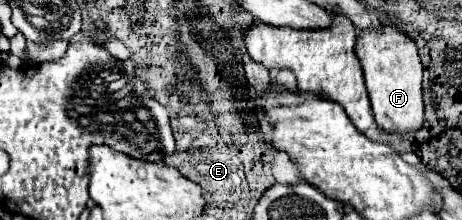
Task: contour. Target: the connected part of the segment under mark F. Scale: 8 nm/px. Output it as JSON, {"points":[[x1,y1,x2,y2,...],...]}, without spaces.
{"points":[[386,26,376,32,360,32,356,36,356,56,364,70,364,80,378,128,400,136,416,134,422,130,422,64,416,52,416,44,404,32]]}

